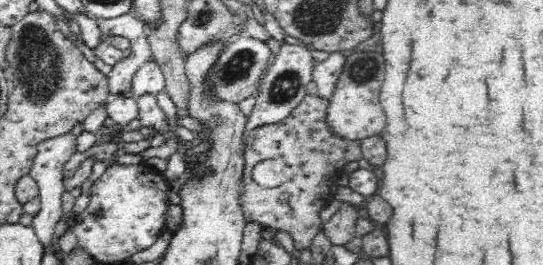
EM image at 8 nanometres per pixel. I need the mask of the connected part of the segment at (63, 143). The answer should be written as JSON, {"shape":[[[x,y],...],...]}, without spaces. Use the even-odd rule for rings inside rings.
{"shape":[[[65,132],[61,136],[55,136],[55,138],[43,140],[41,144],[37,144],[37,153],[33,164],[31,164],[29,174],[35,179],[39,187],[40,209],[32,220],[32,227],[39,241],[45,246],[55,241],[53,238],[55,226],[57,226],[57,222],[63,216],[63,209],[61,208],[61,198],[63,198],[64,192],[63,166],[65,166],[65,163],[75,151],[76,136],[71,132]]]}

